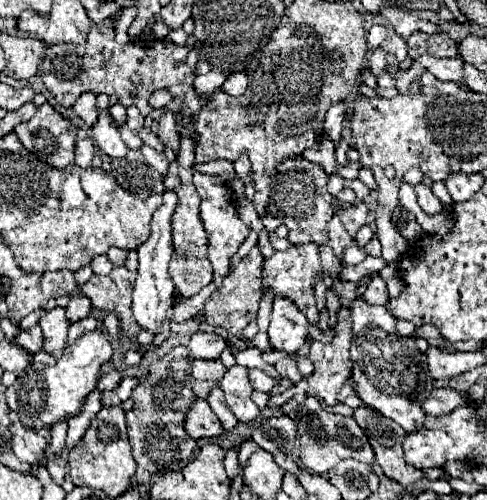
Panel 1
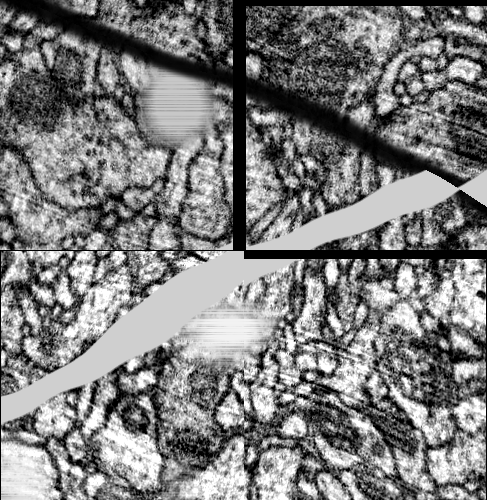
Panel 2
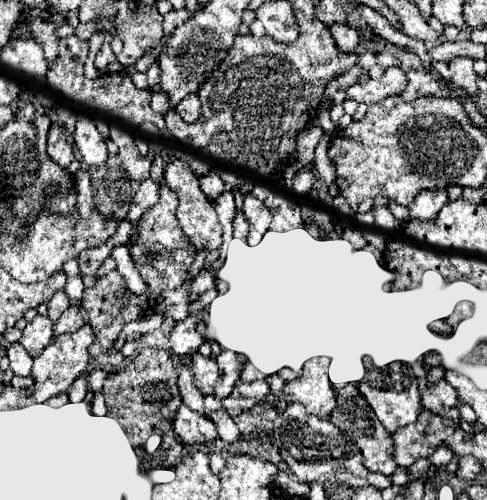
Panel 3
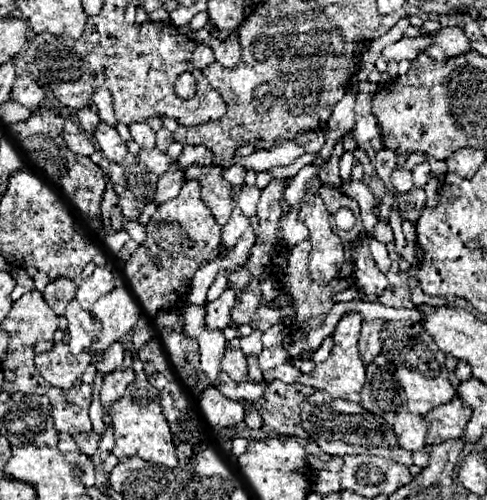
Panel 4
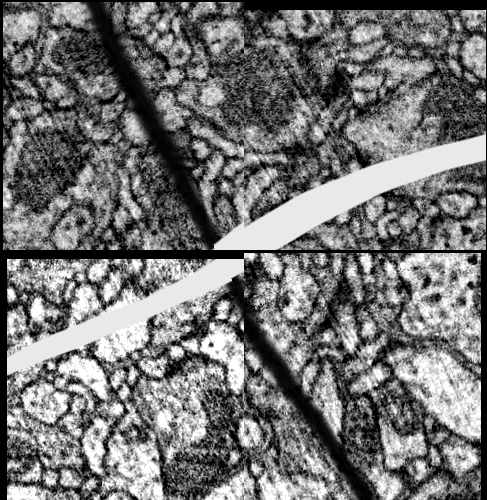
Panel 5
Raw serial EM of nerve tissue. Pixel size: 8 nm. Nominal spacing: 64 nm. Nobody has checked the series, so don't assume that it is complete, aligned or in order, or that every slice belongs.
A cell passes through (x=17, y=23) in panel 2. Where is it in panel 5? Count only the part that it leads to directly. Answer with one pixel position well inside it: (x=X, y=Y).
(x=22, y=64)

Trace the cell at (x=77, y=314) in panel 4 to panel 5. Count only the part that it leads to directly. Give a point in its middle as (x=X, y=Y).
(x=78, y=369)

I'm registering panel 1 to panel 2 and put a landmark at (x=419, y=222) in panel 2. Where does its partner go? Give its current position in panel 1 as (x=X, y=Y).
(x=377, y=233)

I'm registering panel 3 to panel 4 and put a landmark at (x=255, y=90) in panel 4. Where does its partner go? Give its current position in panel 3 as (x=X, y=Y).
(x=213, y=140)

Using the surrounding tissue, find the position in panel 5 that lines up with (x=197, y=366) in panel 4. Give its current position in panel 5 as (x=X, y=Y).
(x=223, y=390)

